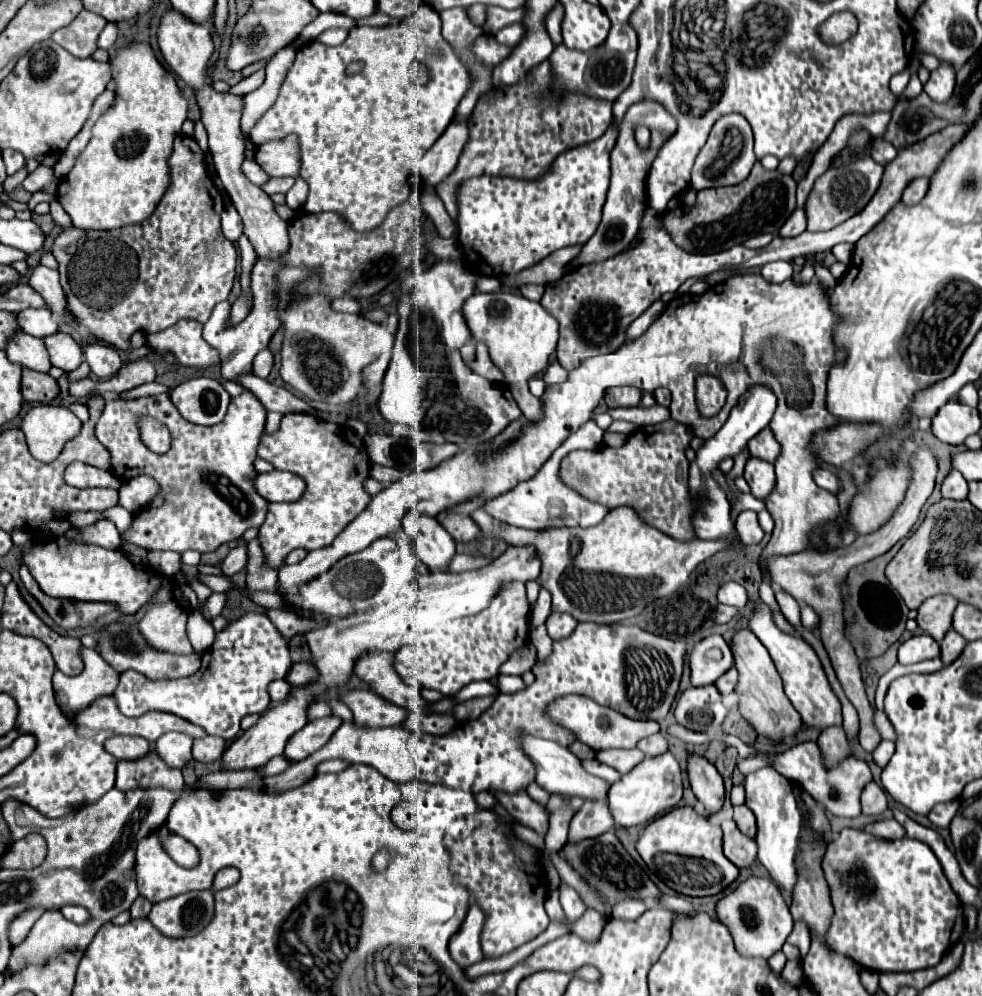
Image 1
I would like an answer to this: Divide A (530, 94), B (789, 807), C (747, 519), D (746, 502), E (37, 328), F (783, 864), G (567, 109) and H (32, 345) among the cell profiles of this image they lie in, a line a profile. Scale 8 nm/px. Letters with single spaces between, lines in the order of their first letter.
A G
B F
C
D
E
H

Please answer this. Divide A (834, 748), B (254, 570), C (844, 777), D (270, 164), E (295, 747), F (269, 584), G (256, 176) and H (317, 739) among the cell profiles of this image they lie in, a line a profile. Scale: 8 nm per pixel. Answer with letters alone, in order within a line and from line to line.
A
B F
C
D
E H
G

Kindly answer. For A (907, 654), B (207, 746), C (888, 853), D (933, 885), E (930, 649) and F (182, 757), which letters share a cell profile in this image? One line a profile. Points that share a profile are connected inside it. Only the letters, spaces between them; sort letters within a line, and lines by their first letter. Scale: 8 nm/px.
A E
B
C D
F

